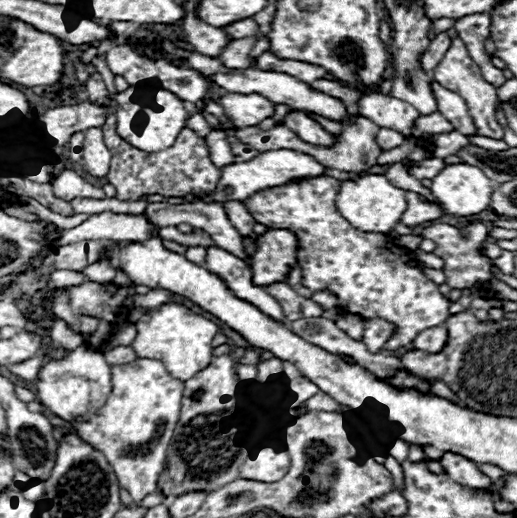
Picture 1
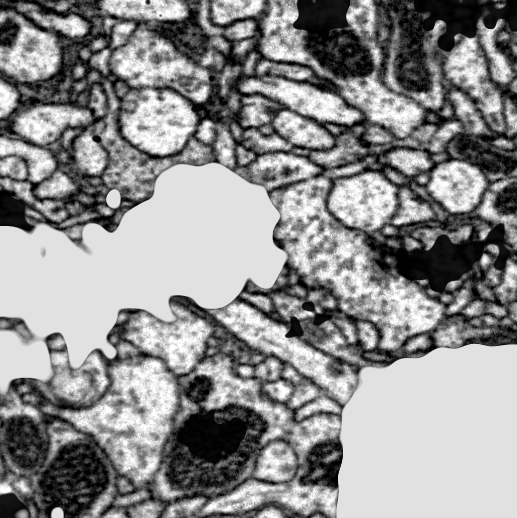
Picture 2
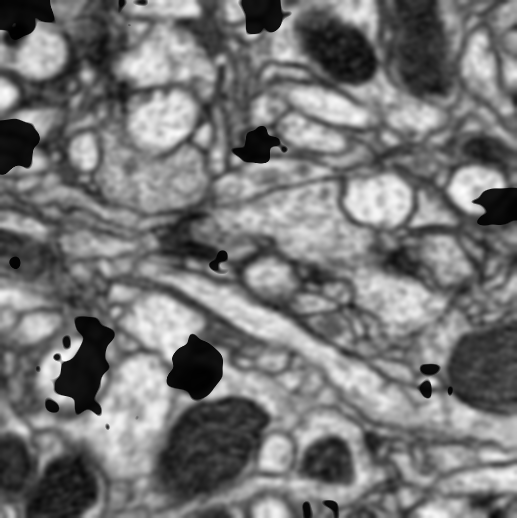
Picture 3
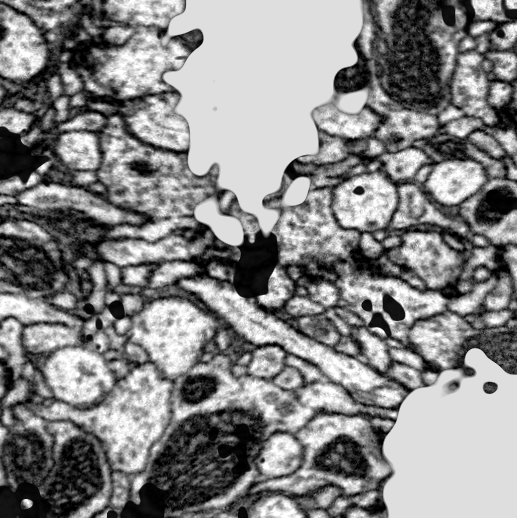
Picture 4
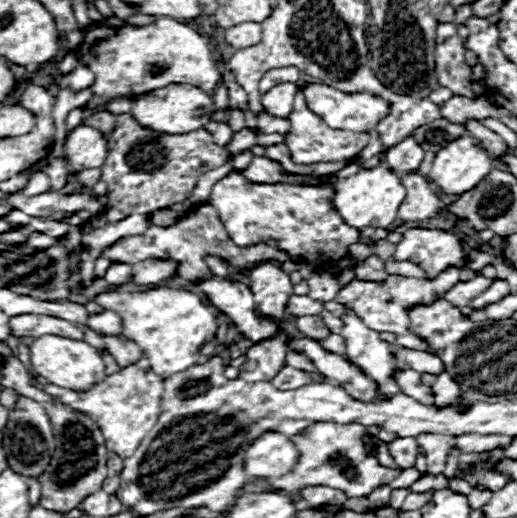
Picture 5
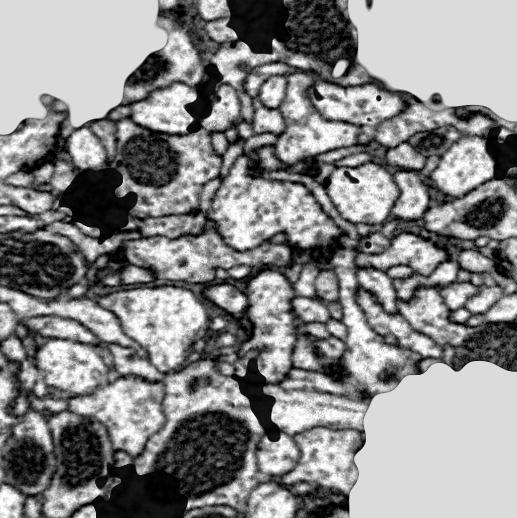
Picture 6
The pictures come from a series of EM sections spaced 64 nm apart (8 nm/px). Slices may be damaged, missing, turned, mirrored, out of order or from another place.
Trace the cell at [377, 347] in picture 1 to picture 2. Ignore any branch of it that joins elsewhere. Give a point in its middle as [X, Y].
[369, 337]

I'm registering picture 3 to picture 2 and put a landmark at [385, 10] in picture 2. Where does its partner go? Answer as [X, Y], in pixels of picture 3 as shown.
[391, 10]

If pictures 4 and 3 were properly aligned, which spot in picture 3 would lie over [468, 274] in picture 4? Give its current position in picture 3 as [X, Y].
[478, 273]

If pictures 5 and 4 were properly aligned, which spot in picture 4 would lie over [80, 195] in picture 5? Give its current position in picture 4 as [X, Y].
[74, 192]

